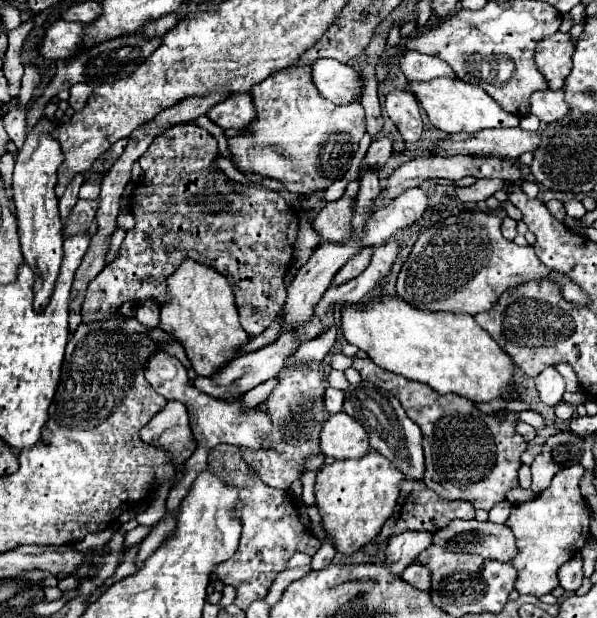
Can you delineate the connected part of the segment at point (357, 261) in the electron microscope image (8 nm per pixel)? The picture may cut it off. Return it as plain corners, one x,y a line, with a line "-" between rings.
370,246
358,250
358,252
340,268
340,272
334,276
332,284
334,284
334,286
344,284
344,282
356,278
358,274
362,274
362,272
366,270
366,266
370,264
370,258
372,258
372,248
370,248

